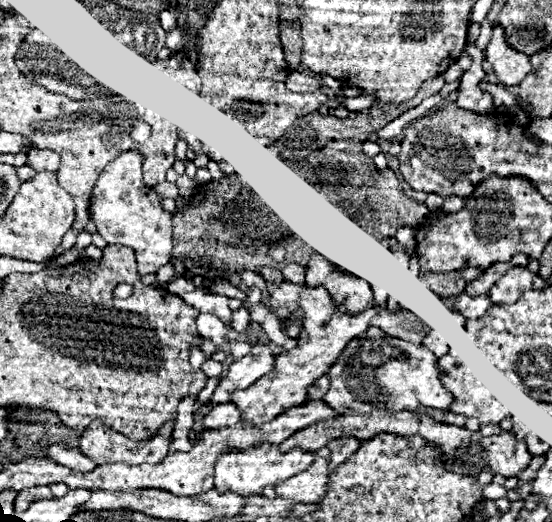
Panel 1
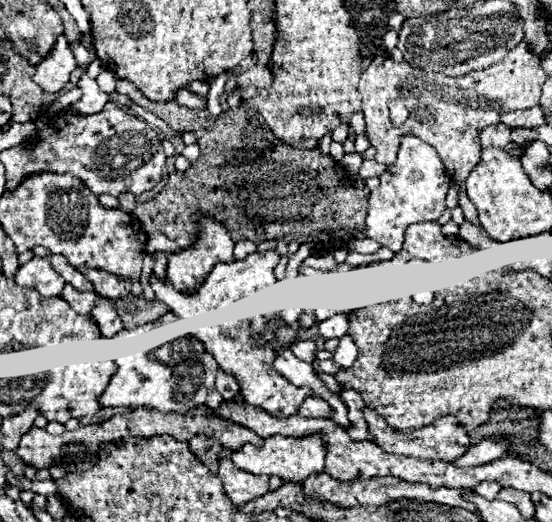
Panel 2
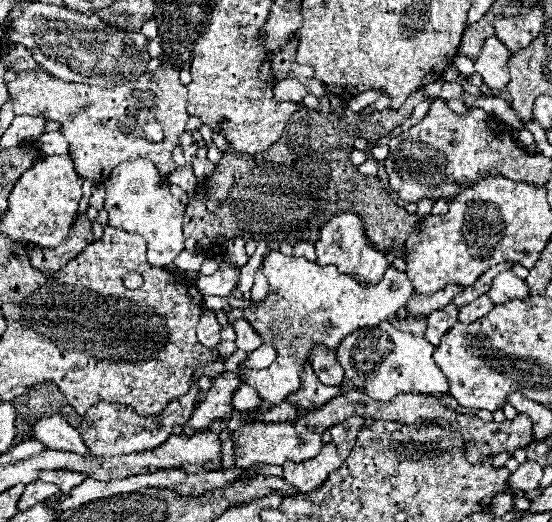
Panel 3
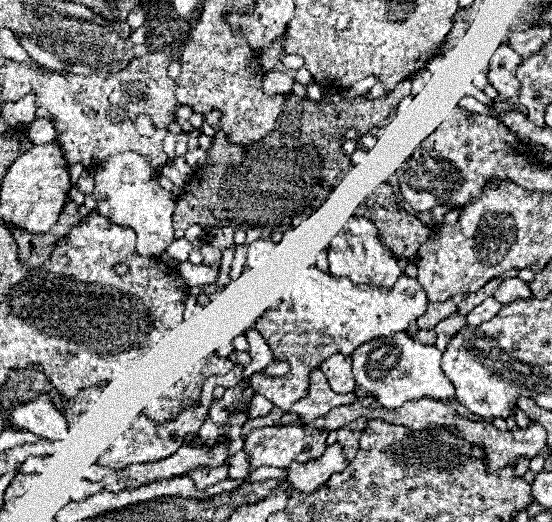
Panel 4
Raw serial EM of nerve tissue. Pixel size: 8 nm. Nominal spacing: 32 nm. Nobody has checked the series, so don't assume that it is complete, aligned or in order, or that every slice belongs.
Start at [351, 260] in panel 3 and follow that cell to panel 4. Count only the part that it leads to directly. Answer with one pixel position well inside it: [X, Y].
[357, 250]

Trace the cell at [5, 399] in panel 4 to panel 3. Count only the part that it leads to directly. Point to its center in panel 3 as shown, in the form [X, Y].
[46, 399]

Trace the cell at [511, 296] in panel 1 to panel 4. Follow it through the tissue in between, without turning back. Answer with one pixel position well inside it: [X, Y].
[512, 289]

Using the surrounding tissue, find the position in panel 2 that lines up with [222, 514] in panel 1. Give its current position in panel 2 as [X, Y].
[317, 501]

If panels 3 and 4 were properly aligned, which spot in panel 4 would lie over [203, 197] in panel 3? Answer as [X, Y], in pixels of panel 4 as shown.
[194, 189]

